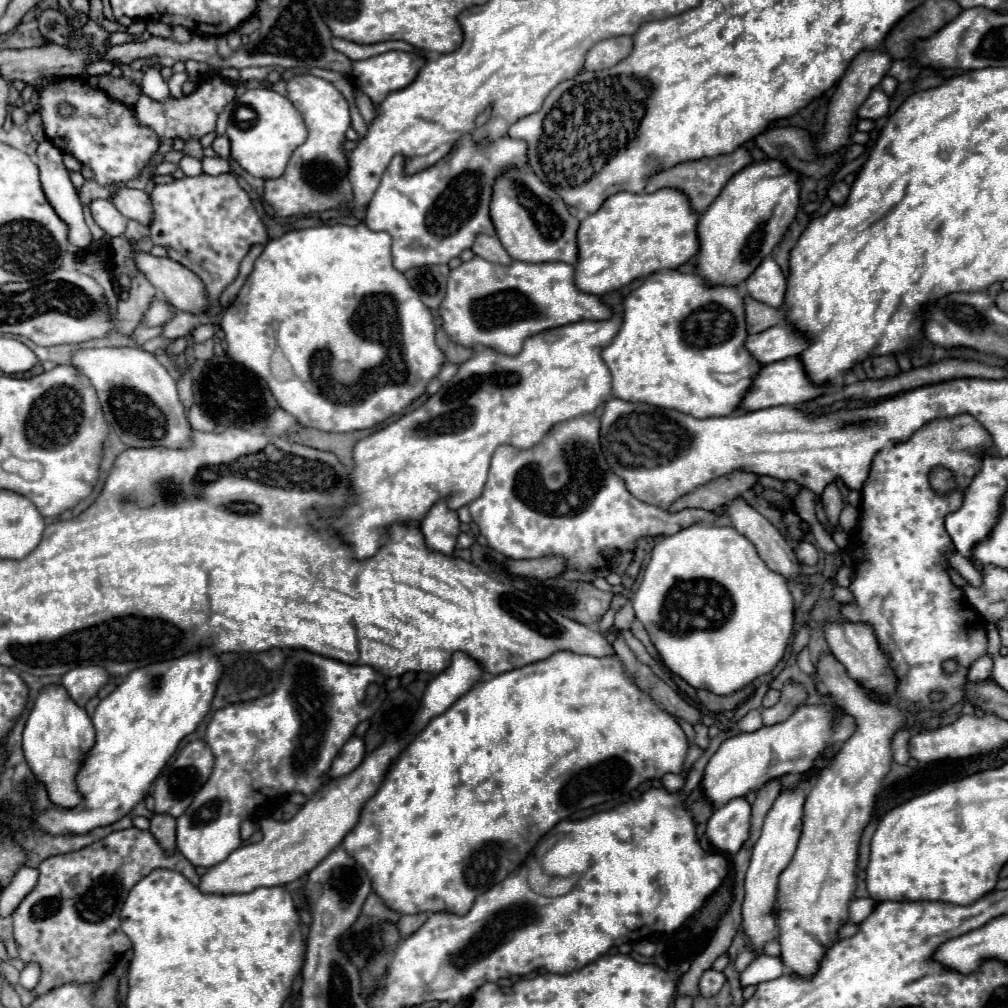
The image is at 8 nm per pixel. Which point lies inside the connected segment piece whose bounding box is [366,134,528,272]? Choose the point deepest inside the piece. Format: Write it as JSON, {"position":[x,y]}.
{"position":[433,215]}

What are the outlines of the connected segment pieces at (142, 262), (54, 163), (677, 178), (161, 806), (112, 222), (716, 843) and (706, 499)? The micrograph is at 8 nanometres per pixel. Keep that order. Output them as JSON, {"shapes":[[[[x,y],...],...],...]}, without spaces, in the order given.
{"shapes":[[[[132,250],[130,258],[134,266],[148,276],[148,282],[162,294],[176,310],[206,312],[210,308],[202,280],[174,262],[172,258],[156,258],[152,254]]],[[[40,142],[36,148],[36,164],[40,168],[40,182],[44,188],[44,194],[48,198],[48,202],[52,204],[52,208],[56,210],[56,214],[68,224],[70,228],[70,244],[76,244],[78,248],[88,248],[92,244],[92,236],[90,230],[84,222],[84,212],[82,212],[82,204],[78,200],[78,192],[70,182],[70,174],[62,162],[62,152],[52,144],[52,142]]],[[[736,148],[734,152],[730,154],[722,154],[722,156],[714,156],[714,158],[700,158],[700,160],[690,160],[690,162],[682,162],[682,164],[676,164],[668,170],[662,170],[658,174],[654,174],[650,180],[648,180],[648,186],[646,186],[646,192],[656,192],[660,188],[676,188],[676,190],[682,190],[684,194],[688,194],[690,202],[692,202],[692,208],[694,212],[698,214],[704,214],[704,210],[714,202],[714,198],[722,192],[722,188],[726,186],[726,182],[736,174],[740,172],[744,166],[752,164],[752,158],[748,154],[746,148]]],[[[194,740],[194,742],[186,744],[184,750],[176,756],[176,760],[154,782],[154,800],[156,800],[154,812],[164,812],[164,814],[170,814],[174,818],[184,814],[184,810],[192,804],[196,792],[208,780],[212,768],[214,768],[214,756],[202,740]]],[[[94,200],[90,204],[94,222],[110,236],[122,236],[126,230],[128,220],[116,210],[116,206],[110,200]]],[[[744,796],[718,806],[706,826],[710,844],[716,850],[734,856],[750,836],[750,818],[750,802]]],[[[732,472],[726,476],[720,476],[716,480],[710,480],[702,484],[700,488],[684,494],[676,502],[668,506],[668,512],[680,512],[684,508],[704,508],[704,510],[718,510],[724,506],[724,502],[740,496],[744,490],[752,488],[756,484],[756,474],[744,474],[744,472]]]]}

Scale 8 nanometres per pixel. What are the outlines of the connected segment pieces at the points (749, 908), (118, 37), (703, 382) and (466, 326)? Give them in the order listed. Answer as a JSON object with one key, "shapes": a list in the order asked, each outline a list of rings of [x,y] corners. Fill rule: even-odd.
{"shapes":[[[[790,788],[790,790],[782,790],[778,794],[778,798],[774,800],[772,808],[768,810],[766,818],[764,818],[764,826],[760,832],[760,838],[752,850],[752,860],[746,872],[746,882],[744,882],[744,904],[742,904],[742,918],[744,918],[744,932],[750,940],[750,946],[754,950],[762,950],[762,946],[772,940],[776,936],[776,918],[772,916],[772,908],[776,902],[776,892],[778,892],[778,876],[780,872],[788,866],[788,862],[792,860],[798,840],[800,840],[800,832],[802,832],[802,808],[804,808],[804,800],[806,794],[802,788]]],[[[126,30],[126,32],[114,32],[114,34],[110,34],[106,42],[108,42],[110,46],[116,46],[116,44],[132,42],[132,40],[140,40],[140,34],[130,34],[130,32]]],[[[678,270],[654,272],[630,290],[624,300],[622,326],[614,340],[602,348],[600,356],[612,374],[612,396],[628,402],[646,402],[660,408],[678,410],[696,418],[730,416],[752,386],[752,378],[742,378],[732,386],[724,386],[712,378],[712,372],[736,372],[752,360],[744,348],[744,296],[740,288],[716,288],[704,284],[704,276],[684,274]]],[[[474,256],[468,262],[462,262],[458,268],[450,270],[448,276],[448,292],[440,306],[440,316],[444,320],[442,328],[448,336],[468,348],[488,346],[504,354],[518,354],[528,336],[538,334],[548,328],[580,322],[580,320],[608,320],[612,316],[612,308],[594,294],[586,294],[578,290],[574,282],[574,266],[566,262],[512,262],[510,266],[492,264],[480,256]]]]}

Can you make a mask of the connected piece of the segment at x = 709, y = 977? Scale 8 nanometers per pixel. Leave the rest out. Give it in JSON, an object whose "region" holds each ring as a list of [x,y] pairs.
{"region":[[[710,968],[700,978],[700,994],[702,996],[714,996],[724,986],[724,982],[726,982],[724,972],[718,972],[718,970],[712,970]]]}

